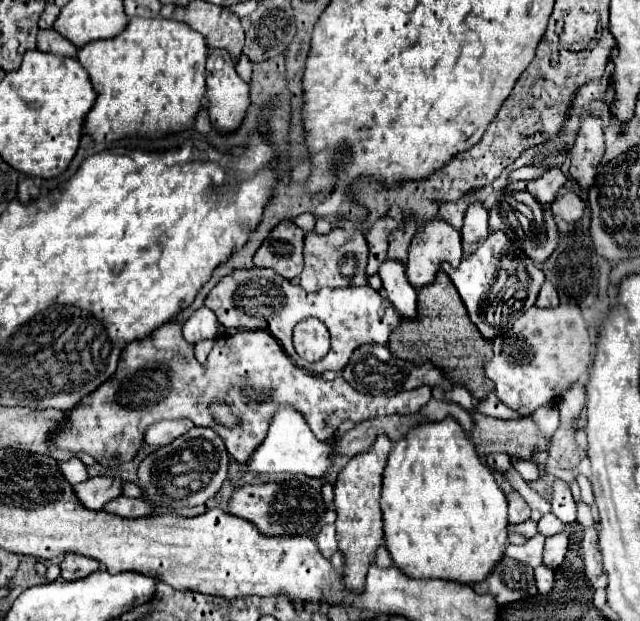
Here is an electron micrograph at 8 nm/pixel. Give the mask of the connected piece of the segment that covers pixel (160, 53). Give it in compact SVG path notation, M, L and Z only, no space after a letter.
M155 17L155 19L129 19L129 25L113 39L91 41L77 53L79 63L87 69L93 89L97 91L97 101L85 117L85 131L95 141L115 141L125 135L147 135L155 137L157 133L171 133L189 127L195 119L195 113L201 107L201 97L205 93L205 59L209 47L205 37L175 19Z

